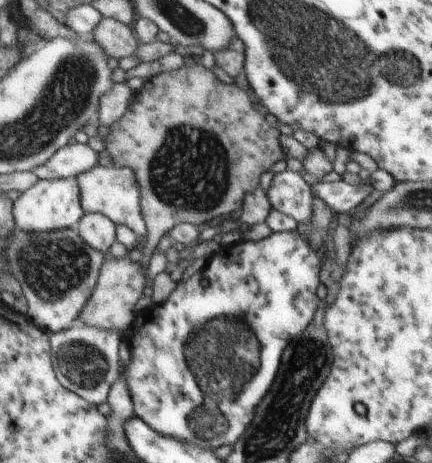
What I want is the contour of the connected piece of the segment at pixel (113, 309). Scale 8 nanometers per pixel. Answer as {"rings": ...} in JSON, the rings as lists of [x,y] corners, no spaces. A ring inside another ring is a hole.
{"rings":[[[108,252],[105,255],[103,265],[100,267],[99,274],[98,284],[94,287],[88,302],[81,310],[77,323],[101,329],[123,330],[124,335],[126,335],[129,324],[133,322],[134,304],[144,294],[146,272],[144,272],[140,261],[134,262],[128,255],[115,258]]]}

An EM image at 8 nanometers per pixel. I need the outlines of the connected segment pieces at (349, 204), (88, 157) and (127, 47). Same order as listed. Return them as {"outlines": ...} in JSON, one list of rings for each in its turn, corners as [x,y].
{"outlines":[[[[342,179],[335,182],[318,181],[311,186],[313,198],[322,199],[338,215],[358,206],[372,190],[368,181],[355,187]]],[[[68,144],[33,173],[39,180],[67,179],[72,180],[76,175],[89,171],[98,162],[98,153],[85,144]]],[[[102,17],[98,26],[91,32],[91,37],[103,47],[110,58],[116,60],[135,54],[140,43],[134,27],[110,17]]]]}

